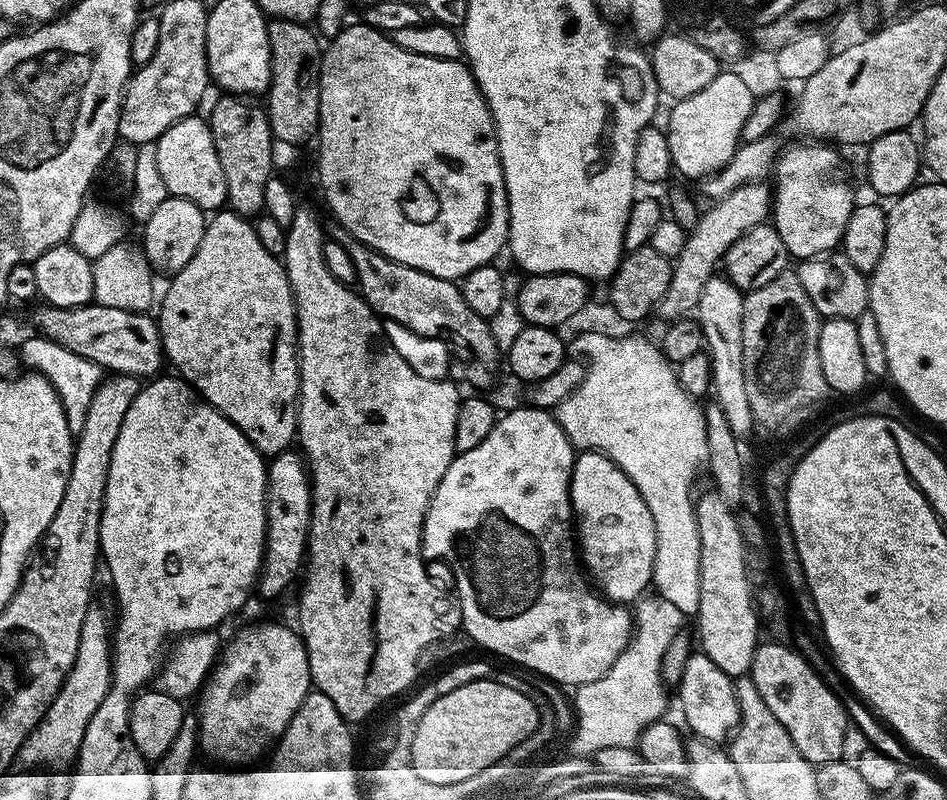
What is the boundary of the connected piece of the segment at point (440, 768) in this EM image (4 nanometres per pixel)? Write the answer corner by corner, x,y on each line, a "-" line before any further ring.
495,678
475,680
440,694
440,704
424,716
420,732
416,732
415,766
435,780
464,780
484,764
508,756
537,728
542,715
523,692
504,686

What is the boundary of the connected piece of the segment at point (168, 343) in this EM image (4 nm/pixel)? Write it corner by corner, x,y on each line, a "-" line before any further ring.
220,210
205,223
202,242
198,242
198,250
180,272
171,277
168,289
164,292
164,301
159,301
160,341
164,347
164,355
169,365
173,364
175,371
187,380
197,392
203,396
206,403
218,409
234,426
238,426
246,434
246,438
260,451
265,458
277,456
279,452
287,452
293,447
298,436
298,405
300,402
300,358
296,338
296,303
292,297
292,287
284,269
281,257
270,254
262,242
258,242
253,221
240,216
231,210

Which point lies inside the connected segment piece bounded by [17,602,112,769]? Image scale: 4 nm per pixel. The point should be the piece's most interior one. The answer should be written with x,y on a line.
57,739

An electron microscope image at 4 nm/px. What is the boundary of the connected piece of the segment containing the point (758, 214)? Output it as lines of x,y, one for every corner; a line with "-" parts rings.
761,182
742,186
726,198
715,201
709,212
701,211
699,222
688,233
686,246
682,246
682,254
676,256
670,286
666,286
666,294
662,294
662,302
658,302
655,315
661,316
664,322
691,317
702,298
706,282
710,282
710,278
717,275
718,265
723,261
729,246
744,232
765,223
769,219
773,203
774,196
769,185

